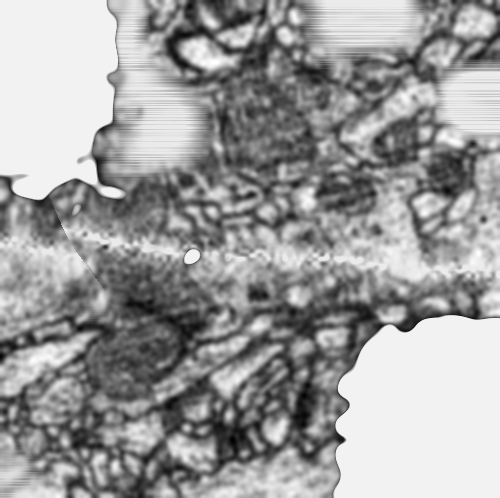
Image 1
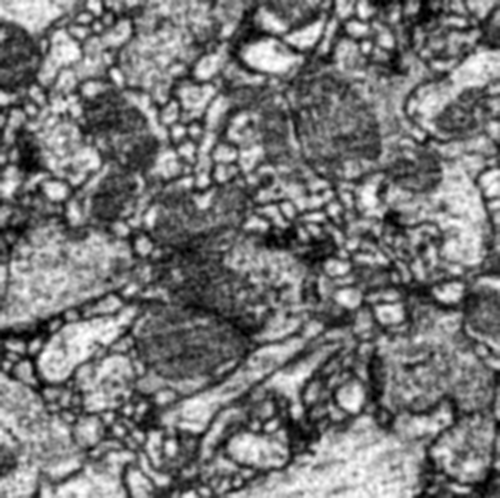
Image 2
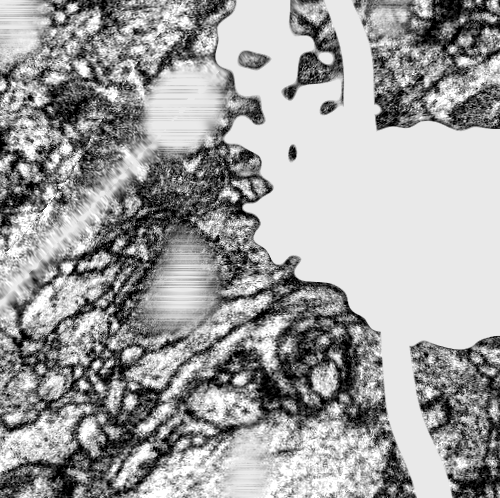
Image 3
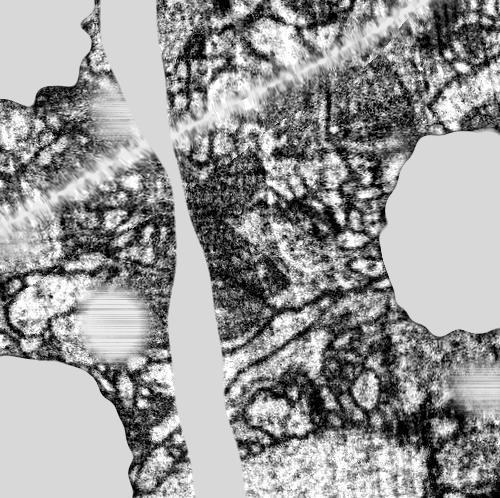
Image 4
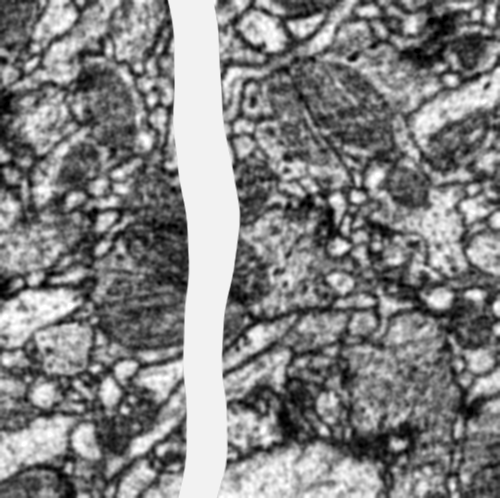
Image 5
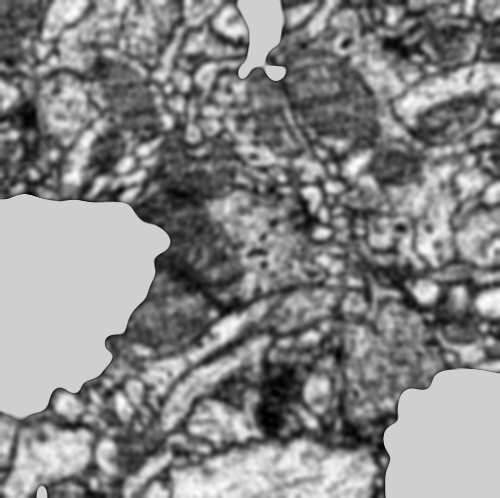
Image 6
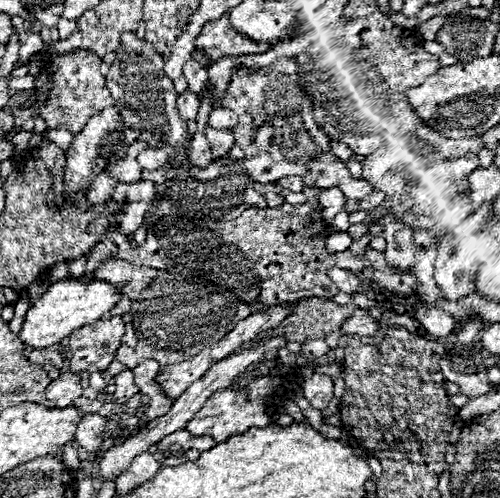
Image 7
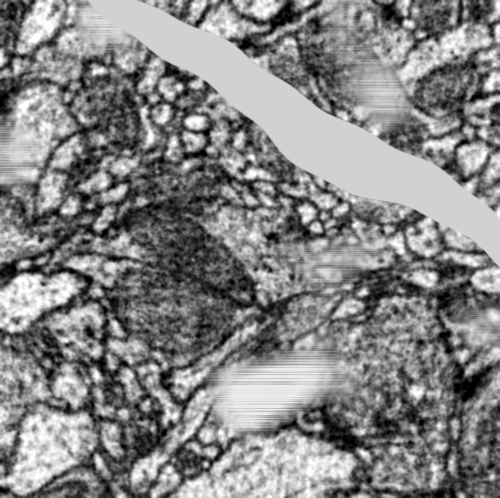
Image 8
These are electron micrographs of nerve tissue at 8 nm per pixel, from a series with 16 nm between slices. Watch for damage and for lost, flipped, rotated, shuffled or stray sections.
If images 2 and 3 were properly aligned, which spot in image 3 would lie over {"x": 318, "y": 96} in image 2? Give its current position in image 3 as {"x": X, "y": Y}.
{"x": 320, "y": 71}

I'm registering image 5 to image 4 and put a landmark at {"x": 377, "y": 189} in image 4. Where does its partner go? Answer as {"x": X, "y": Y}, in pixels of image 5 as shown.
{"x": 364, "y": 194}

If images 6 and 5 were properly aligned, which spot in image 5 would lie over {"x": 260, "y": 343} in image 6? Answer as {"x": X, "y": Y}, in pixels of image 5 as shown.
{"x": 281, "y": 358}

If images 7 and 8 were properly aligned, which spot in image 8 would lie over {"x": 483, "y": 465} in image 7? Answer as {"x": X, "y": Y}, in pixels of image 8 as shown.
{"x": 490, "y": 439}

